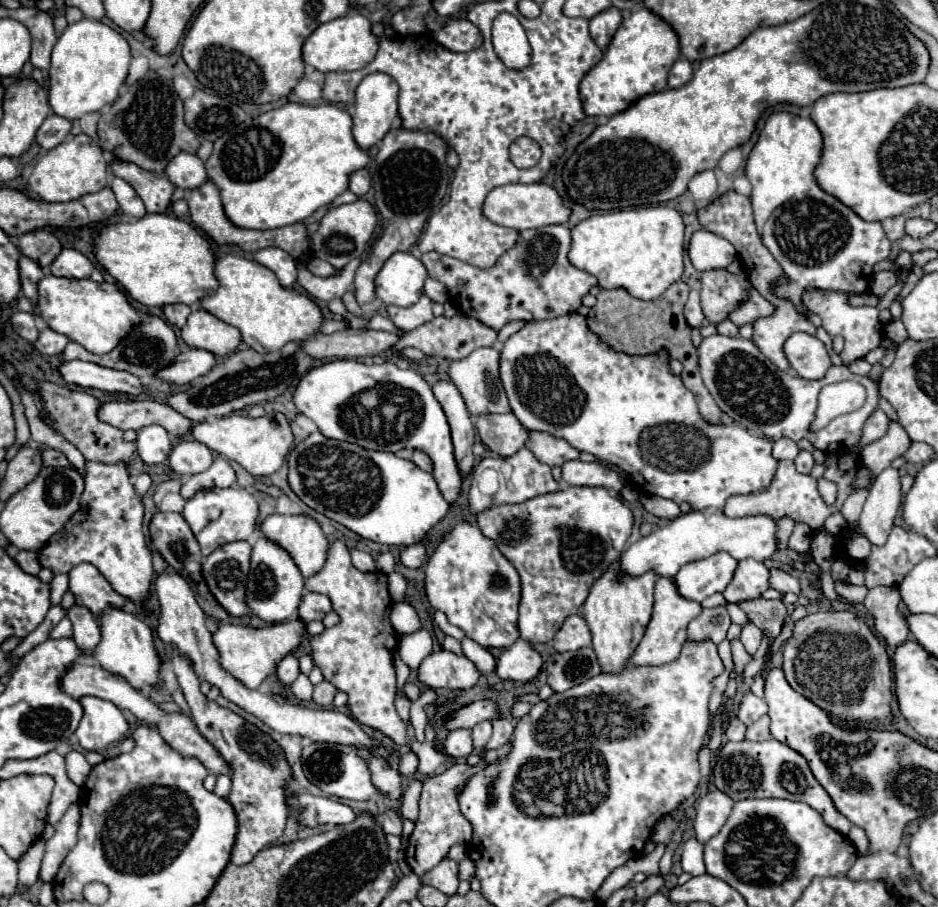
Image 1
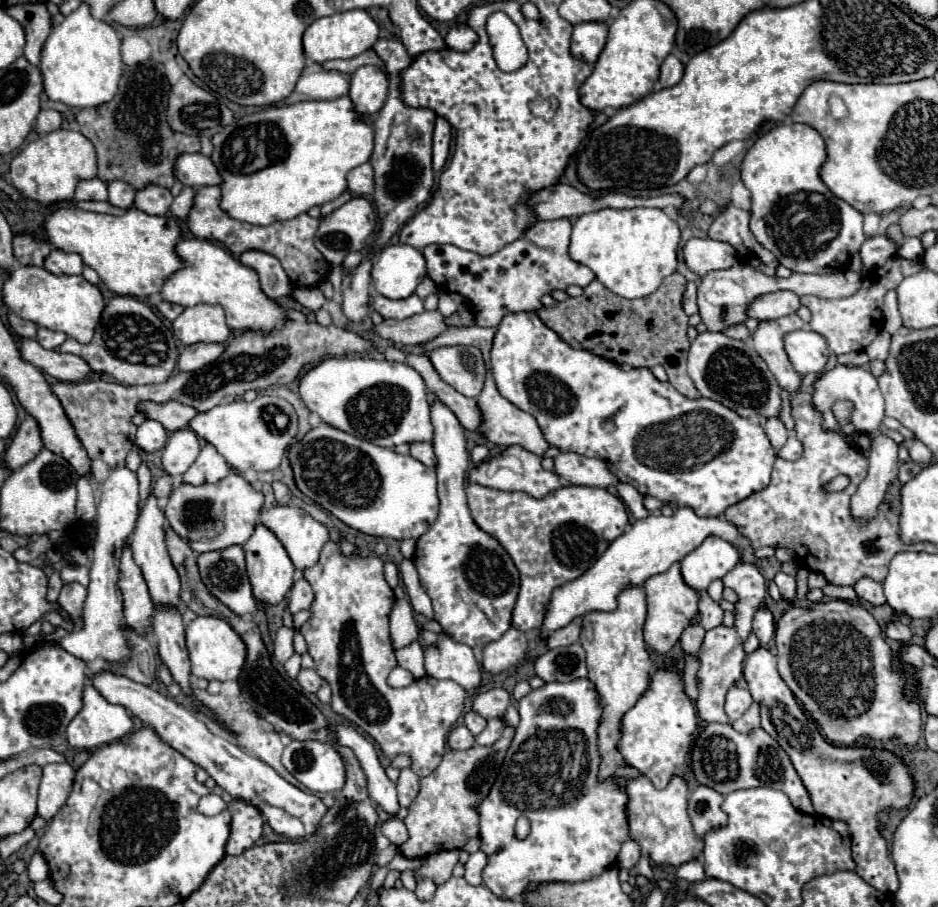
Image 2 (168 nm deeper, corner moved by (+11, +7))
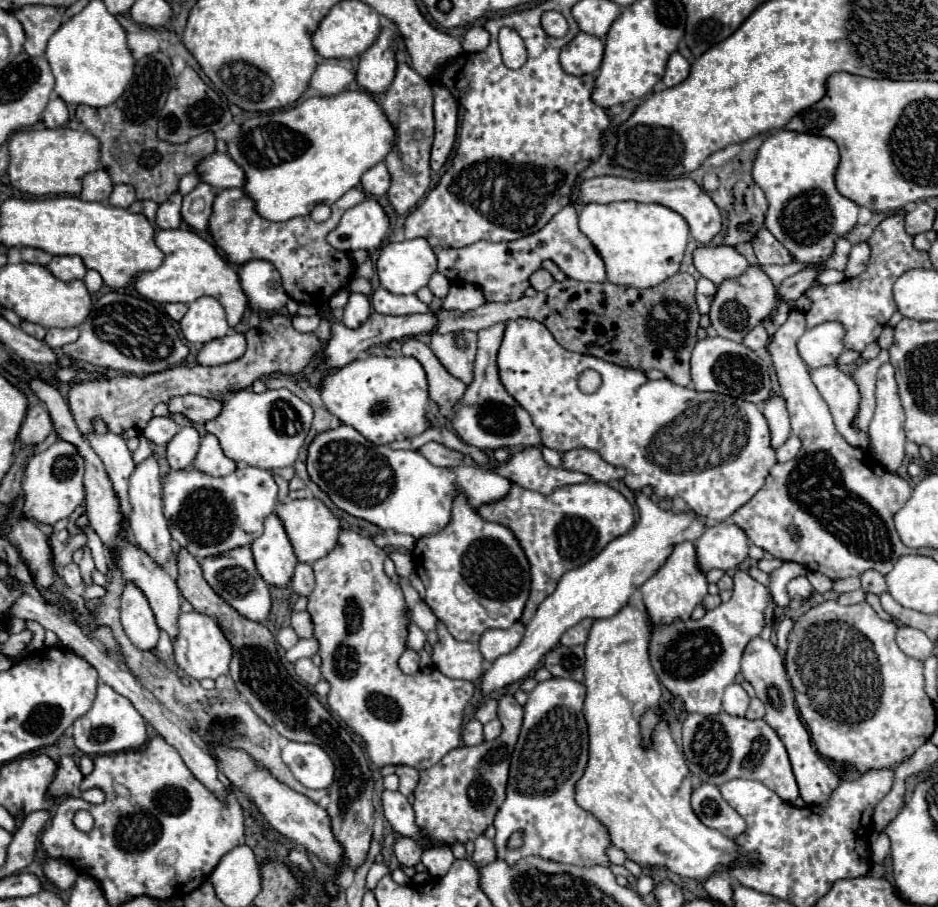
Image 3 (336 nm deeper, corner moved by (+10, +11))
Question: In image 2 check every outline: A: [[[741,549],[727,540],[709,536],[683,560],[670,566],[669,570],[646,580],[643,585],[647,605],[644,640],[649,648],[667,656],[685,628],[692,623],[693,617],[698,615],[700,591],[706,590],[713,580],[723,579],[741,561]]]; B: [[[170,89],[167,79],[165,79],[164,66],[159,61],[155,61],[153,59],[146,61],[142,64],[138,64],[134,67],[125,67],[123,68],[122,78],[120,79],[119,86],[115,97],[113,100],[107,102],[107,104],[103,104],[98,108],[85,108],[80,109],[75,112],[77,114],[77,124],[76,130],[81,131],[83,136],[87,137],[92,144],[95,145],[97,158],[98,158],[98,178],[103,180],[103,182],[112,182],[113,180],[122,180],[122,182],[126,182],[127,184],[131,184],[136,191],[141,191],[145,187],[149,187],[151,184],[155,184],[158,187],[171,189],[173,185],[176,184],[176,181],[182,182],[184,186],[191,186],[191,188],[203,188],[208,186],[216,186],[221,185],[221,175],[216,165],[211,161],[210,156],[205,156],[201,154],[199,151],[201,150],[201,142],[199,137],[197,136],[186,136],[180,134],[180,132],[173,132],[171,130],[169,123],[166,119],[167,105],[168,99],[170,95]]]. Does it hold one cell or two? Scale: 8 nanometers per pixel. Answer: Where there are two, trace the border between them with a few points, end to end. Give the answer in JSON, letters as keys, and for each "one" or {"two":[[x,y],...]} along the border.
{"A":{"two":[[680,561],[680,571],[684,581],[699,591]]},"B":{"two":[[199,153],[188,152],[175,162],[175,176],[178,180]]}}

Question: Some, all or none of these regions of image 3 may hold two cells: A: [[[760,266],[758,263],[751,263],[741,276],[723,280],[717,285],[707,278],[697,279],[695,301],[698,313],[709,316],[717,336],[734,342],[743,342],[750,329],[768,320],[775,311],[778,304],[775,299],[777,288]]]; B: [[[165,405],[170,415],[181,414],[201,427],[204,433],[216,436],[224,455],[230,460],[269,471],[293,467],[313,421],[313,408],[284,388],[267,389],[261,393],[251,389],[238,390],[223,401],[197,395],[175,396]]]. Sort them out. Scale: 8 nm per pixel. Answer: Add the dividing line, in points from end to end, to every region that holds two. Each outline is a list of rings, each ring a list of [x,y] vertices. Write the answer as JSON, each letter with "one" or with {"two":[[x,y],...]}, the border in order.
{"A":{"two":[[717,285],[710,301],[708,314]]},"B":{"two":[[223,401],[219,412],[200,426]]}}

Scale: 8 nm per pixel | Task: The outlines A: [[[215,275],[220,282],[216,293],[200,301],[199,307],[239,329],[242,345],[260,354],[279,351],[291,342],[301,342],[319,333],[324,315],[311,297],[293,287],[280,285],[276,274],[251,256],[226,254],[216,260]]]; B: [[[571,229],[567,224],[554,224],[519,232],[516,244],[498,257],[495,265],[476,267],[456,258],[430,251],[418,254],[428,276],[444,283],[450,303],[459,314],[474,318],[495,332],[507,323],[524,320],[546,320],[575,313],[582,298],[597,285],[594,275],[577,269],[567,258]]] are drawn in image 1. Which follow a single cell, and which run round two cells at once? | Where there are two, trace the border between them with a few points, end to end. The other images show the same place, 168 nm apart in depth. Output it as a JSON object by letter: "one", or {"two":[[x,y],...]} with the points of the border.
{"A":"one","B":"one"}

